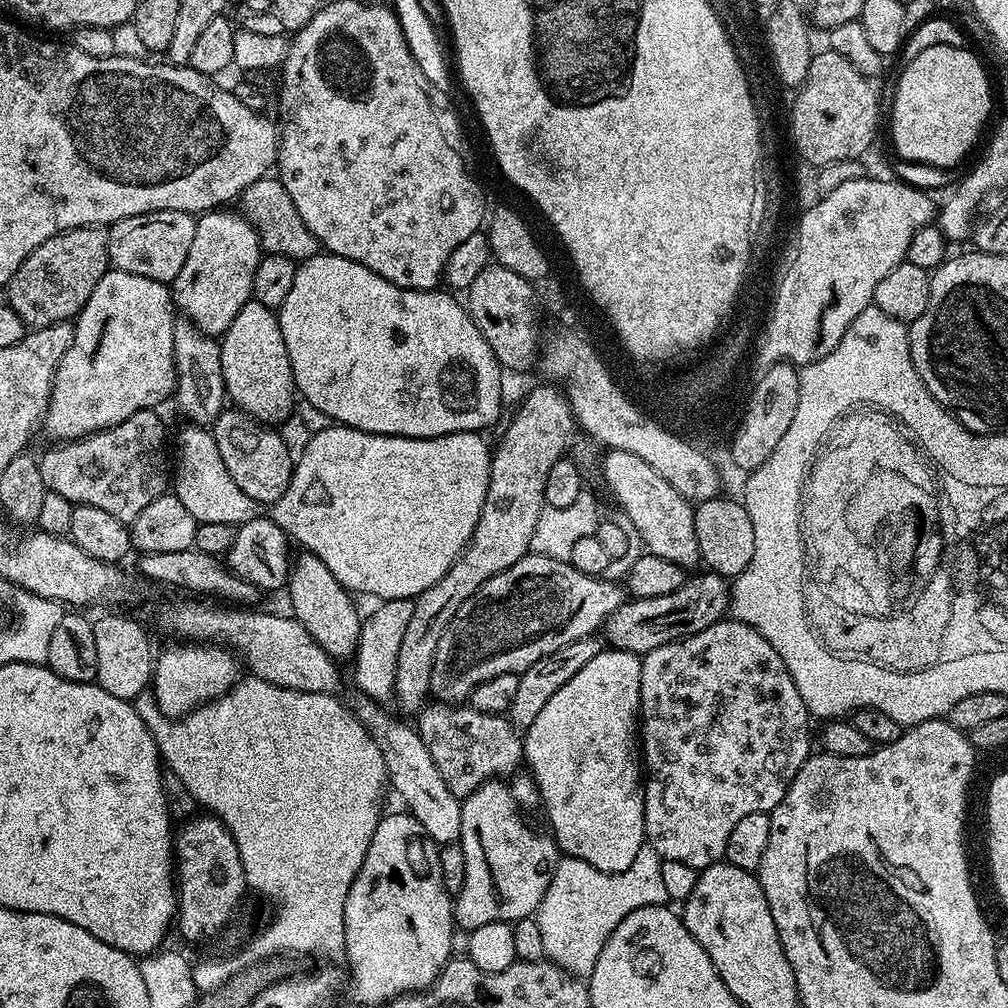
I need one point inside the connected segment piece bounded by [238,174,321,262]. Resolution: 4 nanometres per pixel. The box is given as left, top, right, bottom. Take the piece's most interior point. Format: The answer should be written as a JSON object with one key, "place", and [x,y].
{"place":[265,204]}

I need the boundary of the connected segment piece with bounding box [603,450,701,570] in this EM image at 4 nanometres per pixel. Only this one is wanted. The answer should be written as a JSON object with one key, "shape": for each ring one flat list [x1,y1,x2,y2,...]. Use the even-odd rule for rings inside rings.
{"shape":[[608,450,604,456,604,480,628,515,631,531,640,535,647,551,658,558,666,558,685,570,692,570,701,563,698,550,698,534,694,534,694,508,686,497,678,494,654,466,642,462,638,454,626,454,626,450]]}

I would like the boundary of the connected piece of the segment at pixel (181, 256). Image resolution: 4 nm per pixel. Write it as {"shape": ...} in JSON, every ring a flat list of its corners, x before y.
{"shape":[[147,212,122,218,107,229,108,258,117,272,138,274,142,278,168,284,182,270,190,242,194,242,197,217,191,212]]}

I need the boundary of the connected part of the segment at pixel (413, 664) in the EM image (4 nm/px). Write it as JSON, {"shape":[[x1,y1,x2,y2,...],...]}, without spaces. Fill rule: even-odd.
{"shape":[[543,382,537,388,532,388,528,392,528,397,524,400,524,405,516,412,516,417,512,420,512,425,504,432,504,437,500,440,500,445,495,445,492,452,492,465,490,466,490,482,486,490,486,502,482,502,482,514,478,518,478,526,474,526,474,534,470,538,470,542,464,547,464,553,454,562,454,566,450,566,450,570,446,570,446,574,442,578,438,578,438,582,434,582,434,586,430,586,422,595,415,597,414,600,414,614,410,614,410,618,406,622,406,634,402,634,402,646,398,648,398,662,396,663,396,687,394,689,394,701,404,712,412,712,411,714,419,713,420,709,424,707,426,701,430,696,430,674,434,670,434,654,438,650,438,640,442,638,442,634,446,630,446,626,451,620,456,617,458,610,462,605,468,601,480,589,480,587,490,578,494,578,494,574,502,574,502,570,510,570,510,566,514,566,514,562,518,562,524,556,529,555,529,548,531,546,531,539,534,535,534,528,538,523,538,516,540,511,545,508,544,491,546,490,546,474,550,474,550,466,554,466,554,462,565,459,568,447,572,444,572,439,578,433,578,425,576,418,572,412,572,406,568,402,567,395,555,383]]}

